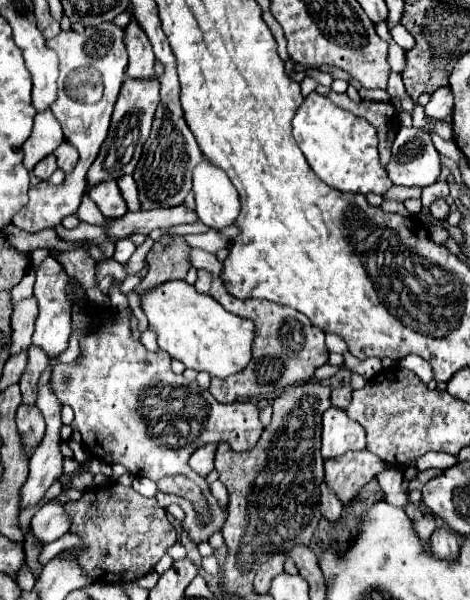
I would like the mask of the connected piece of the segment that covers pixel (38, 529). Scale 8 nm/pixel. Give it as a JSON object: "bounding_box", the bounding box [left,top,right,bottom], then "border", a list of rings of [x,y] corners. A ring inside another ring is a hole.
{"bounding_box":[31,501,71,545],"border":[[[47,501],[31,519],[31,529],[41,545],[47,545],[61,535],[65,535],[71,527],[71,519],[67,519],[65,505],[59,501]]]}

